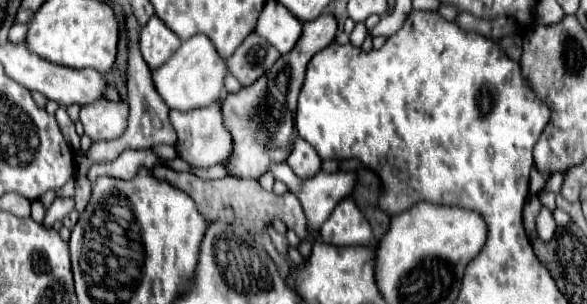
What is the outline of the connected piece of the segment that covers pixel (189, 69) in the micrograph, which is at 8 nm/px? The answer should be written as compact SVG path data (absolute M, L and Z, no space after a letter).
M194 35L182 41L180 49L162 67L152 71L152 81L158 95L170 109L190 111L194 107L208 107L220 99L224 89L224 75L226 63L214 51L210 39L206 39L206 35Z

